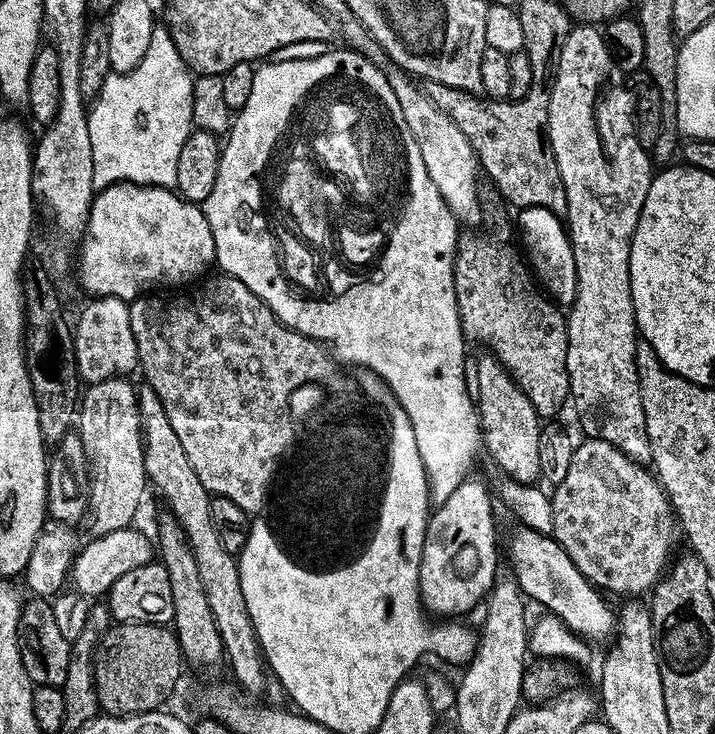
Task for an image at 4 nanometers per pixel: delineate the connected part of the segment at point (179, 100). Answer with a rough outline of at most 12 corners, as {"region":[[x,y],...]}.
{"region":[[153,27],[89,113],[93,182],[175,189],[193,73]]}

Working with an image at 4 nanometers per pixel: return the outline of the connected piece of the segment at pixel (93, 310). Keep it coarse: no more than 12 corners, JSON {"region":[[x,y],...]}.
{"region":[[95,297],[73,331],[90,380],[139,367],[129,303]]}

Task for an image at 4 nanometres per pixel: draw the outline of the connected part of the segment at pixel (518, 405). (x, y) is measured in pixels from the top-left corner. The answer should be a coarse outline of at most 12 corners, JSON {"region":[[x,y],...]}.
{"region":[[491,354],[476,364],[483,447],[535,485],[541,416]]}

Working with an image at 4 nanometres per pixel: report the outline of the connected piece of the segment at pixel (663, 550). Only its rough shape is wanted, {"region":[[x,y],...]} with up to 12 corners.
{"region":[[576,444],[550,535],[597,589],[642,592],[678,520],[647,467]]}

